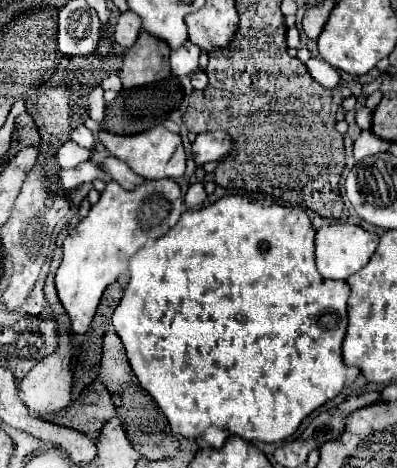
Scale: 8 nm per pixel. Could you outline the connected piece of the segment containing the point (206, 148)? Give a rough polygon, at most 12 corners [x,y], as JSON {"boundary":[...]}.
{"boundary":[[224,130],[198,134],[194,162],[220,160],[232,150]]}

